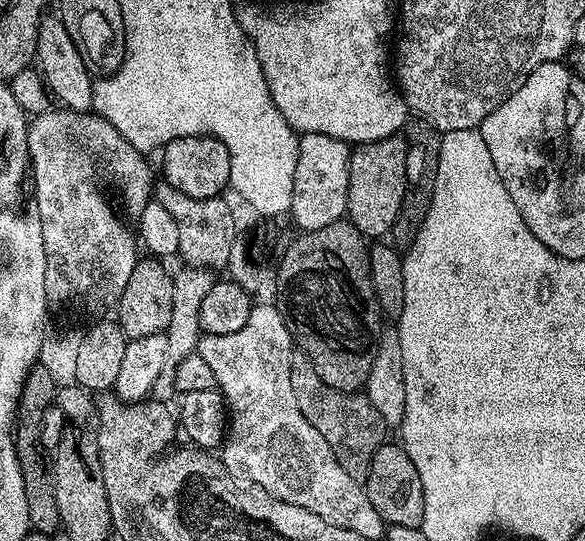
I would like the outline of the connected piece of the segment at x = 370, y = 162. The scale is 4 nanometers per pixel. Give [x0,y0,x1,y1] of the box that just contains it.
[346,134,407,237]

